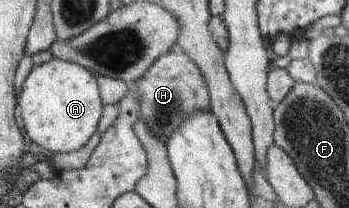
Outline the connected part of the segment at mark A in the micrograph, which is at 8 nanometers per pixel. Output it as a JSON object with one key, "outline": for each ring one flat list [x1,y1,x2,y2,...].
{"outline":[[51,58,34,66,24,81,19,99,25,131,49,154,79,151,98,130,102,116,96,76,82,65]]}

